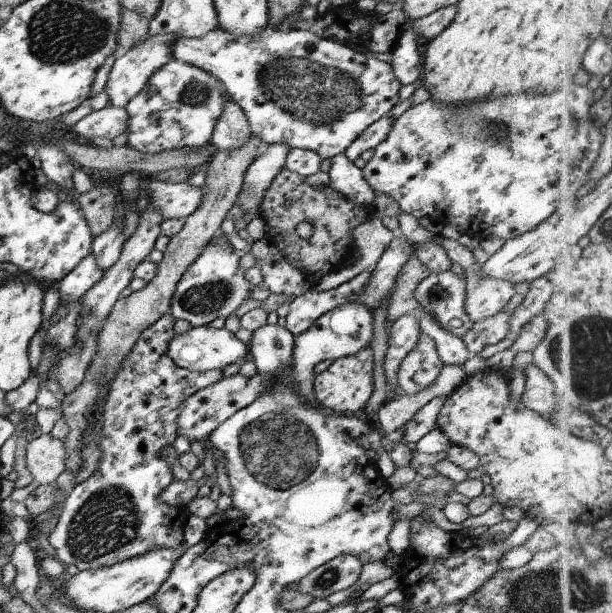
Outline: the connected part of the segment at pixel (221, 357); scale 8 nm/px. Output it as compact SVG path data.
M206 325L192 327L185 333L175 334L175 337L167 343L167 356L176 367L199 373L216 373L227 365L241 365L248 358L248 347L243 345L235 335L223 329L213 329Z

